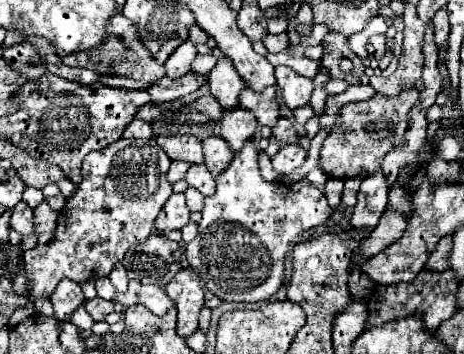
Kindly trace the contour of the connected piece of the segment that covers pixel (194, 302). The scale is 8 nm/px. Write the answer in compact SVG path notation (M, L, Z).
M181 269L171 283L165 285L165 291L175 301L179 311L177 333L181 337L189 337L199 325L199 309L203 305L203 287L199 275L193 269Z

